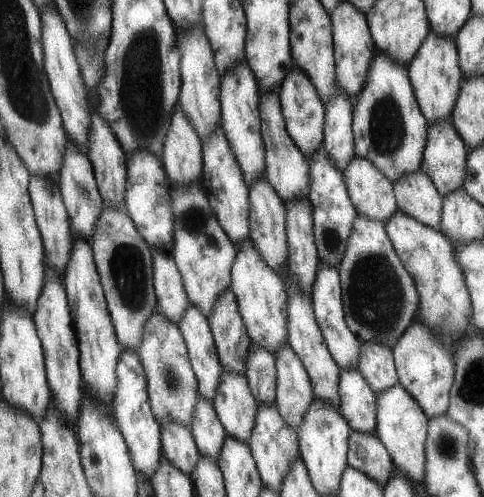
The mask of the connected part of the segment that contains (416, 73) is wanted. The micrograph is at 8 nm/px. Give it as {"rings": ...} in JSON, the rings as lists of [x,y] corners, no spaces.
{"rings":[[[429,31],[407,64],[408,78],[421,115],[426,119],[427,124],[450,117],[459,91],[459,84],[463,79],[463,73],[458,63],[458,50],[454,38]]]}

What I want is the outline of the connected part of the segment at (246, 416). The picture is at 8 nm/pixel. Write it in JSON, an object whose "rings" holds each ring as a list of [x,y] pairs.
{"rings":[[[221,368],[212,395],[212,406],[224,432],[246,443],[256,401],[243,373]]]}

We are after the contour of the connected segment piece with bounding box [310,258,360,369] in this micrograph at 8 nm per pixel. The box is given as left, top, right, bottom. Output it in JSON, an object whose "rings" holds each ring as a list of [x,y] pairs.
{"rings":[[[318,258],[312,290],[310,291],[312,312],[314,313],[315,323],[325,340],[327,349],[338,368],[355,367],[357,369],[360,342],[358,338],[349,331],[345,323],[346,319],[342,308],[339,276],[338,270],[335,267],[319,261]]]}

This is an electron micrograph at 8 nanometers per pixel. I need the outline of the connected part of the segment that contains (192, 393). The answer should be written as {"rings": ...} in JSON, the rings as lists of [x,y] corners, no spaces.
{"rings":[[[156,310],[142,323],[140,344],[136,348],[147,380],[147,395],[152,414],[160,425],[163,419],[173,419],[190,426],[192,407],[197,396],[197,380],[192,372],[188,353],[178,327]]]}

